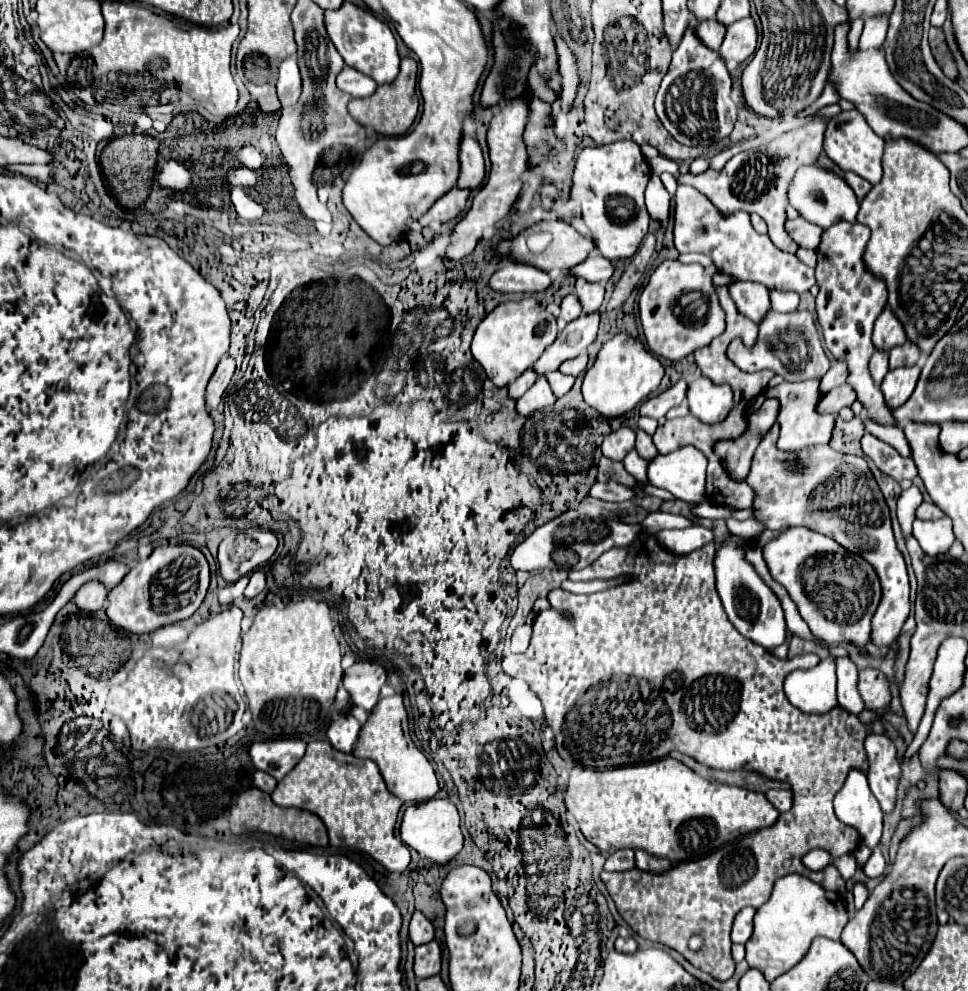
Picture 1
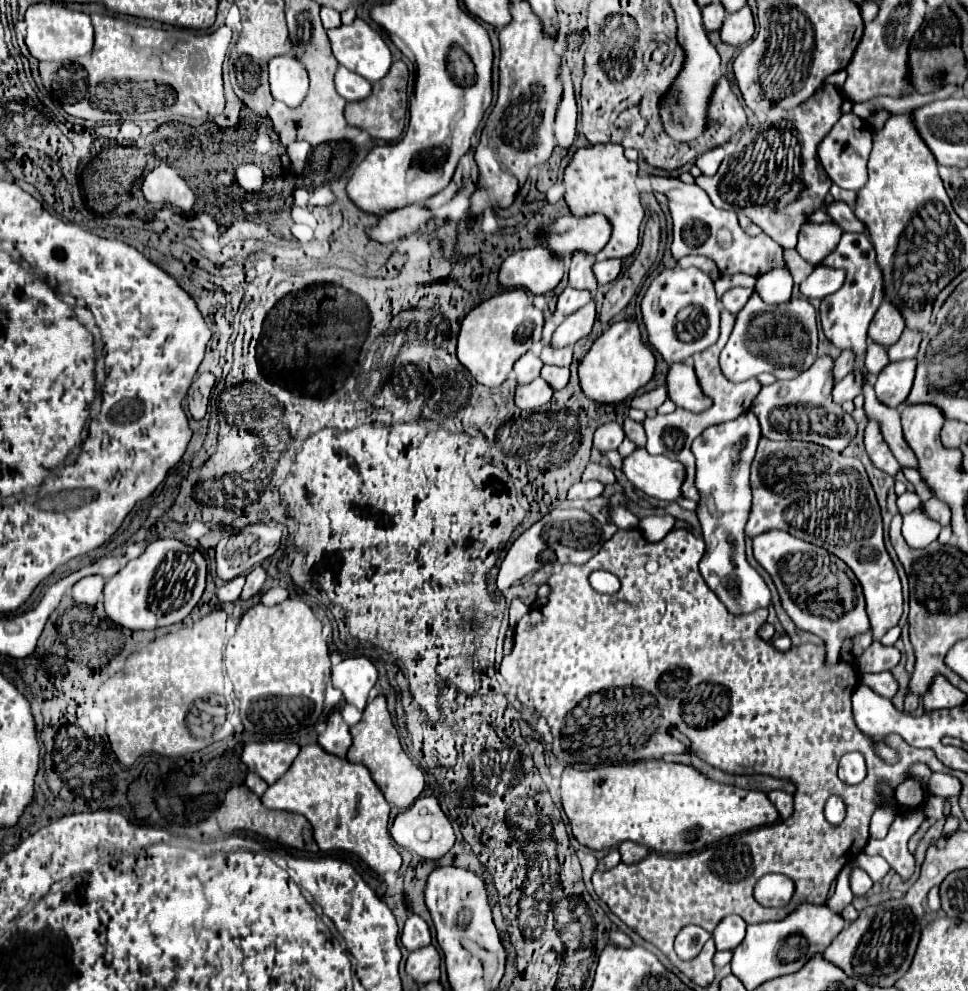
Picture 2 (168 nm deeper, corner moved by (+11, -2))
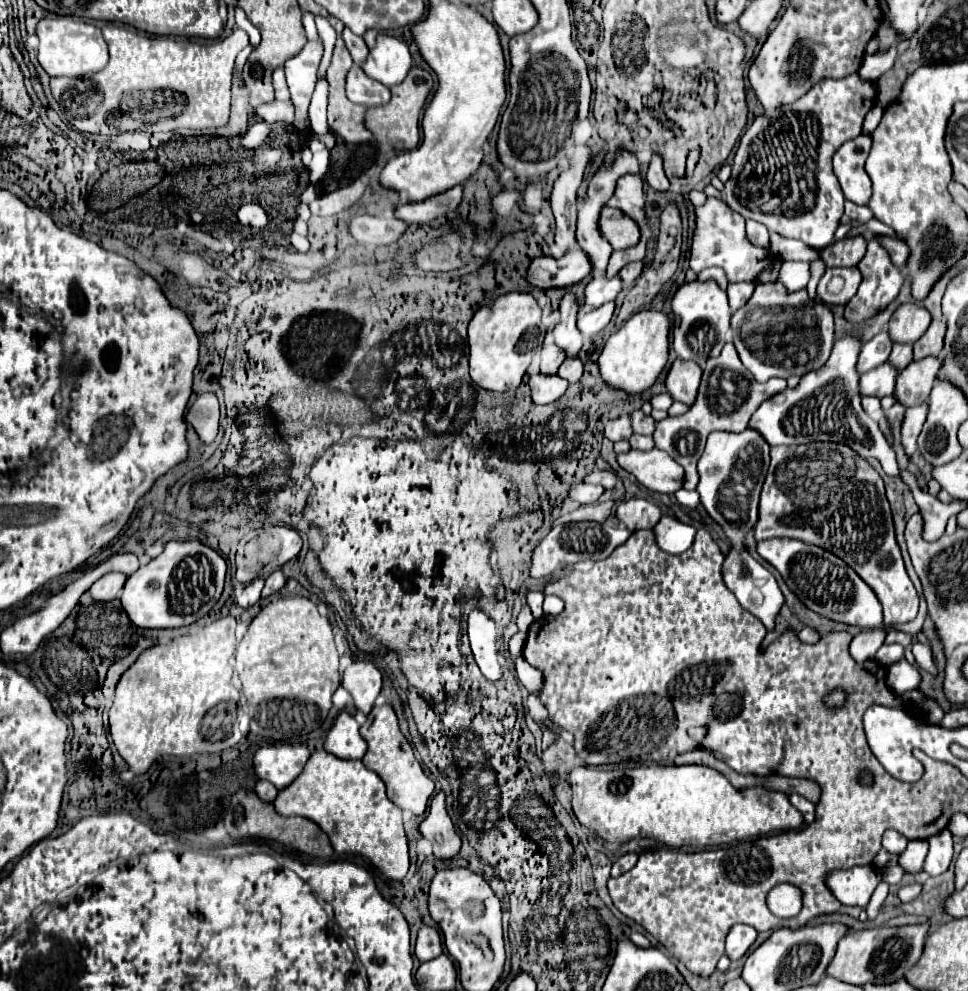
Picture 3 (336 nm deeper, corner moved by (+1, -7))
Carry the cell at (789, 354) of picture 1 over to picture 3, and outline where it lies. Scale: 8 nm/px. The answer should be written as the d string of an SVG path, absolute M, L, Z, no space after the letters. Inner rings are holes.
M757 283L753 297L733 317L733 345L741 363L755 375L757 381L771 377L805 375L819 369L833 347L833 313L821 301L811 301L807 289L789 293L783 283Z

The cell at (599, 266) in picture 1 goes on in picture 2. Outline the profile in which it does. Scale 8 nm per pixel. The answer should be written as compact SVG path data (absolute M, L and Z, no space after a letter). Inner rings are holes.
M605 260L605 262L595 262L593 264L593 274L599 284L607 284L617 278L621 270L621 260Z

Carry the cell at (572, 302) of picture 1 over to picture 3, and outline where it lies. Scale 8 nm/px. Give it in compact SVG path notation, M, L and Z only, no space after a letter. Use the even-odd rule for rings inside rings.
M594 269L591 283L585 289L585 305L599 307L599 305L603 305L607 301L615 301L621 287L623 287L623 283L621 283L619 277L607 279L604 272Z

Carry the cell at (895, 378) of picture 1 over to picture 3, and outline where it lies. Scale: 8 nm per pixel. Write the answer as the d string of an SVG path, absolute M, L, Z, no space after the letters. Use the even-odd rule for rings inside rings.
M925 357L921 361L913 361L911 365L907 365L897 377L895 395L899 403L911 407L927 401L941 367L943 367L941 357Z

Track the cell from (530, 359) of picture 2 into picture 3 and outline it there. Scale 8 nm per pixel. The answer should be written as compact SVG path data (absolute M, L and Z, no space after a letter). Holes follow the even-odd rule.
M545 345L543 353L541 353L541 363L539 363L539 371L541 373L557 373L559 365L565 359L565 351L559 349L557 345Z

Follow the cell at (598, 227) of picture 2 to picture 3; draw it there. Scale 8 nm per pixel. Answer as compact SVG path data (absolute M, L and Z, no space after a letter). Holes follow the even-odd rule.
M605 207L601 225L603 225L603 235L607 237L607 241L611 243L613 249L629 249L639 243L641 231L639 231L637 223L631 217L627 217L625 213L621 213L619 209Z

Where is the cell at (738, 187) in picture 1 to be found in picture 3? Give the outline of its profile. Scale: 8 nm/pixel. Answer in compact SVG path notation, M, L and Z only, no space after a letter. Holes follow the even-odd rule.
M853 73L843 79L821 79L815 83L799 101L783 105L777 115L759 115L745 129L739 149L733 161L733 175L725 183L723 197L725 203L741 213L745 219L755 219L763 223L769 231L781 233L783 237L799 239L815 249L823 249L833 241L833 235L841 223L843 215L843 191L831 169L833 153L849 139L861 133L863 119L877 101L877 87L873 81L863 79Z

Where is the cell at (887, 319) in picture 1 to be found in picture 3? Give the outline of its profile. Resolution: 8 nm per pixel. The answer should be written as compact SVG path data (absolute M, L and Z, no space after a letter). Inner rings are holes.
M905 303L901 305L891 321L889 321L889 337L895 343L915 343L931 325L931 313L917 305L917 303Z

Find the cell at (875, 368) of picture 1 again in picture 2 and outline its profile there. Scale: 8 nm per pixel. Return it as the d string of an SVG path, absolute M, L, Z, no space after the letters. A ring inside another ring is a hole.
M869 344L867 360L865 360L865 370L867 370L869 378L875 378L887 364L889 364L887 348L879 346L879 344Z

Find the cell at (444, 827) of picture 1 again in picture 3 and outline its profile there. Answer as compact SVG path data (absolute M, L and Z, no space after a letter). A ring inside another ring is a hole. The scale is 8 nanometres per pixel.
M439 791L429 805L429 815L419 827L421 835L433 843L437 859L453 859L461 849L461 837L455 833L453 821L445 807L445 793Z

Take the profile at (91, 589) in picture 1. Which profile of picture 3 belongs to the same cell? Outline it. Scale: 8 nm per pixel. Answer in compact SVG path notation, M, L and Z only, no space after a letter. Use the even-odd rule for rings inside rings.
M113 571L113 573L107 573L103 575L101 579L97 579L89 593L95 601L113 601L119 597L123 585L127 581L127 575L125 573L119 573L119 571Z

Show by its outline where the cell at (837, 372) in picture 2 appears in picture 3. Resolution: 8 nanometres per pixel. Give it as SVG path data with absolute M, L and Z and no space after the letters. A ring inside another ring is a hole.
M883 331L883 333L875 335L871 341L867 341L859 355L859 373L867 373L867 371L879 367L881 363L885 363L889 359L891 347L893 347L893 341L889 339L887 331Z

